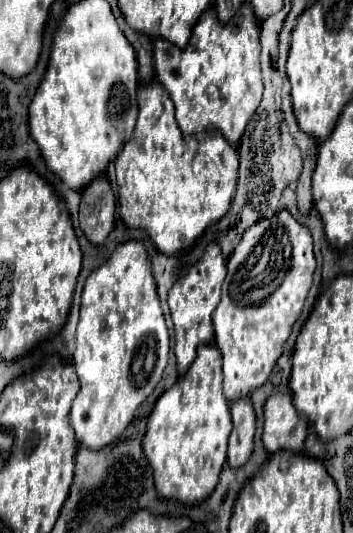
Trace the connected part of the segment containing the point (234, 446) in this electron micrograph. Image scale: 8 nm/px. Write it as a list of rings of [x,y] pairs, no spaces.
[[[248,397],[234,401],[230,405],[230,413],[232,413],[234,427],[228,439],[228,463],[236,469],[242,467],[252,453],[256,417],[252,409],[252,401]]]

